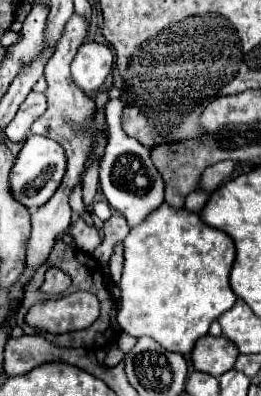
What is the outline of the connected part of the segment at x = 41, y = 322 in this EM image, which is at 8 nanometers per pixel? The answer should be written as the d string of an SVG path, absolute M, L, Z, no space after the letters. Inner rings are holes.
M77 291L61 299L47 299L33 305L25 321L45 333L69 333L73 329L85 329L99 317L99 299L93 293Z

